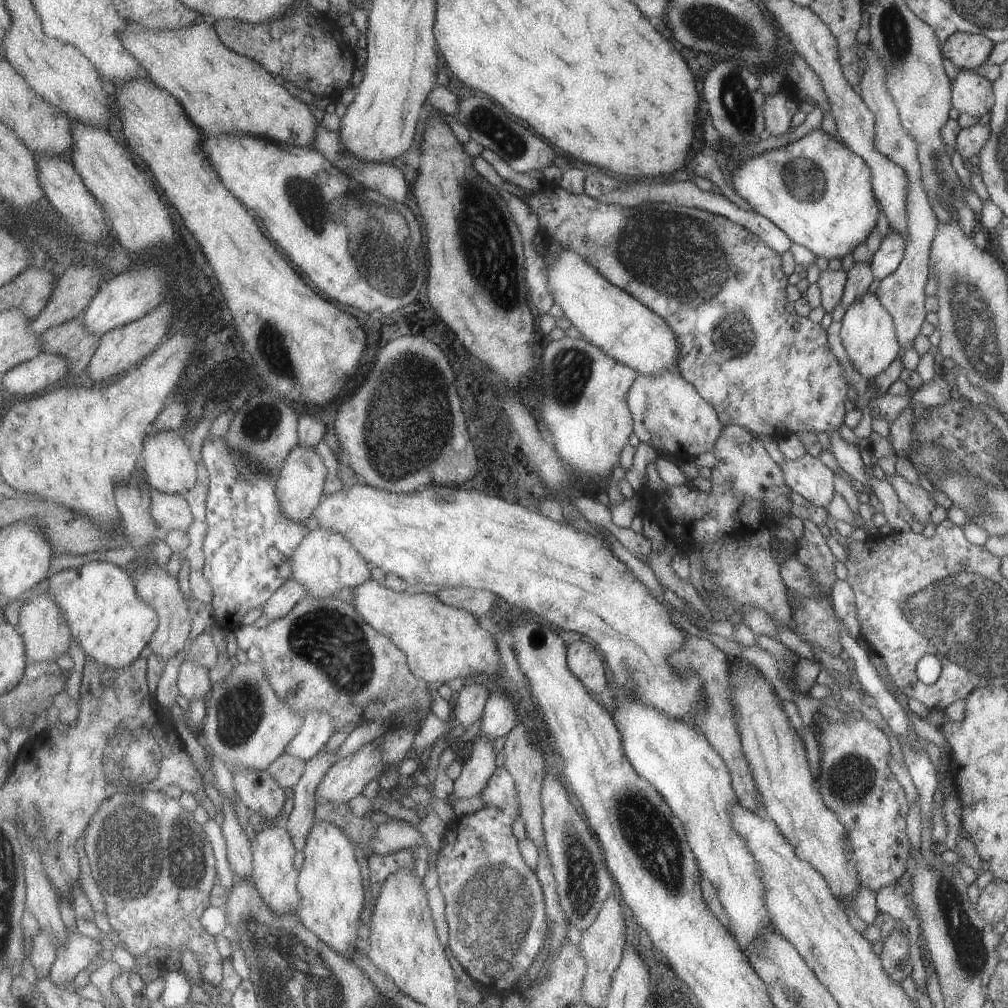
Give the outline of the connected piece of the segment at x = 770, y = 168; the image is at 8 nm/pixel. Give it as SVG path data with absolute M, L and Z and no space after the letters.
M821 129L812 130L798 141L793 141L788 145L776 149L766 150L763 153L738 160L737 165L731 168L731 186L733 191L747 202L749 209L760 214L763 218L770 220L792 243L808 248L816 257L823 256L829 260L830 258L842 259L843 256L851 254L852 249L859 243L863 243L867 238L869 231L875 226L877 214L879 212L875 195L872 191L871 169L862 158L853 154L841 142L833 140L831 137L823 134Z

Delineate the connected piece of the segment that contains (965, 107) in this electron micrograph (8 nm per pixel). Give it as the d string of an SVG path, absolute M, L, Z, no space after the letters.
M958 70L950 84L950 103L960 114L981 117L994 103L992 82L973 70Z

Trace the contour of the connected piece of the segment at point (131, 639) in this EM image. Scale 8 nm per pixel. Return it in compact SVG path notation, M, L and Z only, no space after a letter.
M93 561L89 564L67 569L50 578L51 593L65 609L72 626L73 641L80 645L86 658L96 660L107 668L122 669L129 666L152 642L160 618L156 608L138 592L136 581L127 568L109 561Z

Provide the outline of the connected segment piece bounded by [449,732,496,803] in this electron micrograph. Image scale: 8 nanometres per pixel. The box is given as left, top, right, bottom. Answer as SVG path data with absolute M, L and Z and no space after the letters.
M478 732L470 745L471 756L462 762L461 774L455 780L455 792L449 798L451 803L454 802L455 798L470 798L478 794L496 769L496 752L492 742L486 736Z

